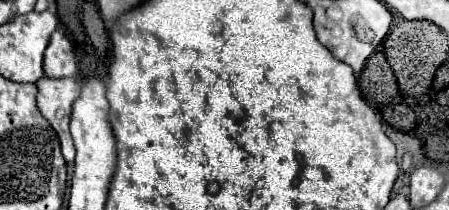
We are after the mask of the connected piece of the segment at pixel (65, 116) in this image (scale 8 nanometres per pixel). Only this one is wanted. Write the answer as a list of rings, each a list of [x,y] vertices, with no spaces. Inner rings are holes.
[[[43,77],[43,81],[37,81],[37,105],[41,115],[51,123],[51,127],[57,131],[61,141],[61,151],[67,161],[67,165],[73,165],[75,147],[69,133],[69,121],[71,121],[71,109],[75,99],[81,93],[79,79],[49,79]]]

